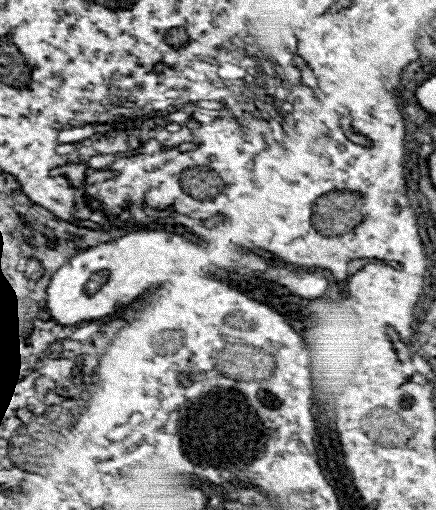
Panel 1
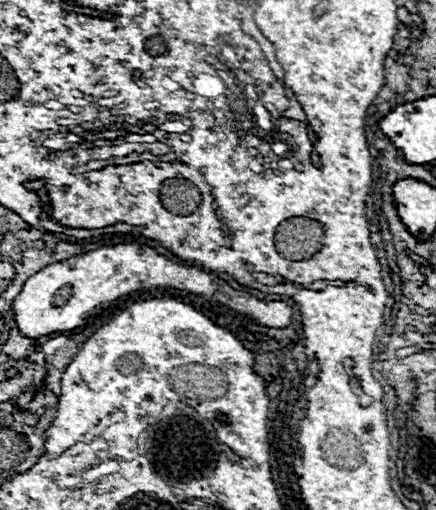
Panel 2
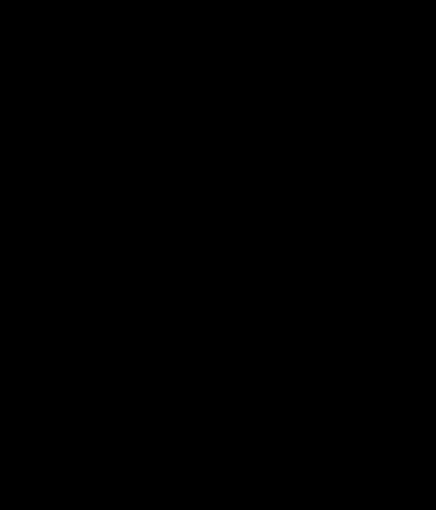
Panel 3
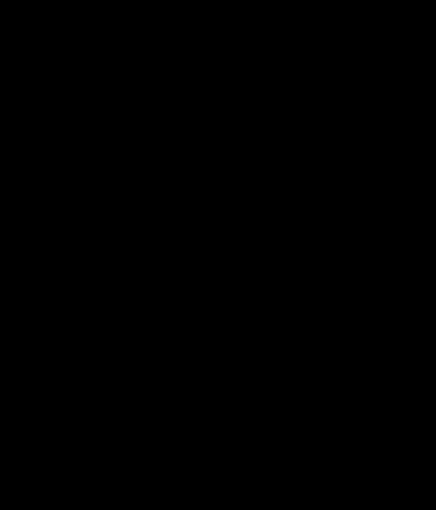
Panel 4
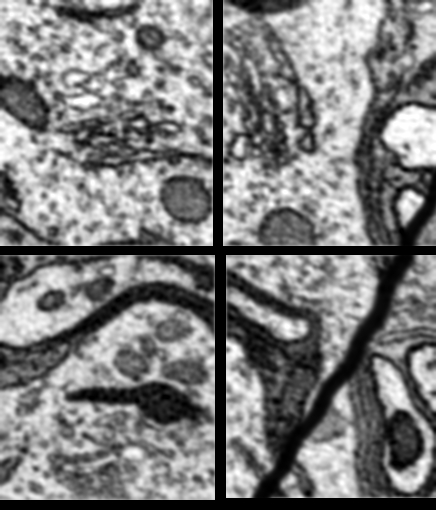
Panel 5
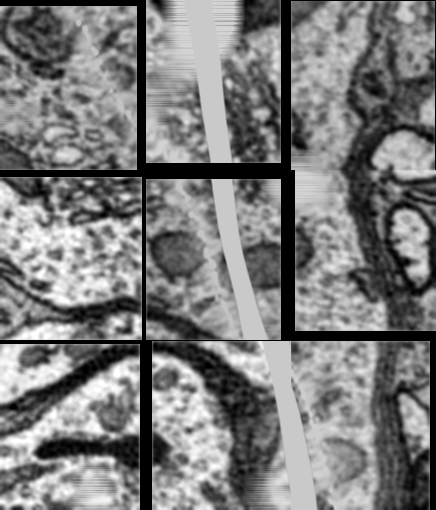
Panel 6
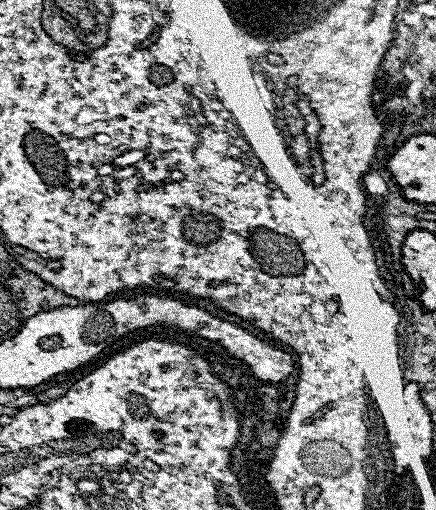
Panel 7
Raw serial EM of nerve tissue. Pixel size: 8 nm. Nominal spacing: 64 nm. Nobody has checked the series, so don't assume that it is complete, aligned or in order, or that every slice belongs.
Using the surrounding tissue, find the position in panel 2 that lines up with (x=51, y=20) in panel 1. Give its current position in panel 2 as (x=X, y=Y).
(x=33, y=26)

